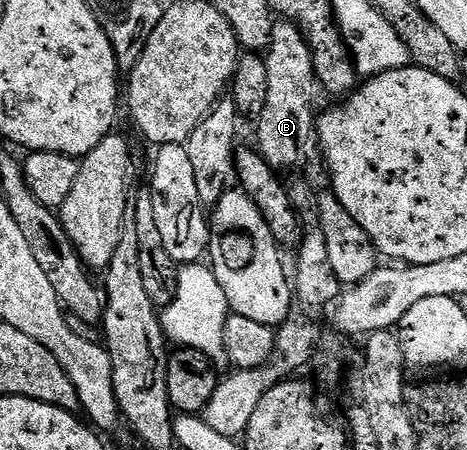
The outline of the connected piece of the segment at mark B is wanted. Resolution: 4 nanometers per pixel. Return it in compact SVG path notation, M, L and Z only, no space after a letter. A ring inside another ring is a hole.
M279 19L272 27L271 42L265 50L269 71L269 91L265 94L265 111L257 119L259 145L257 152L271 164L272 169L295 169L307 161L307 148L313 145L313 134L317 129L315 109L315 68L309 43L298 25Z

